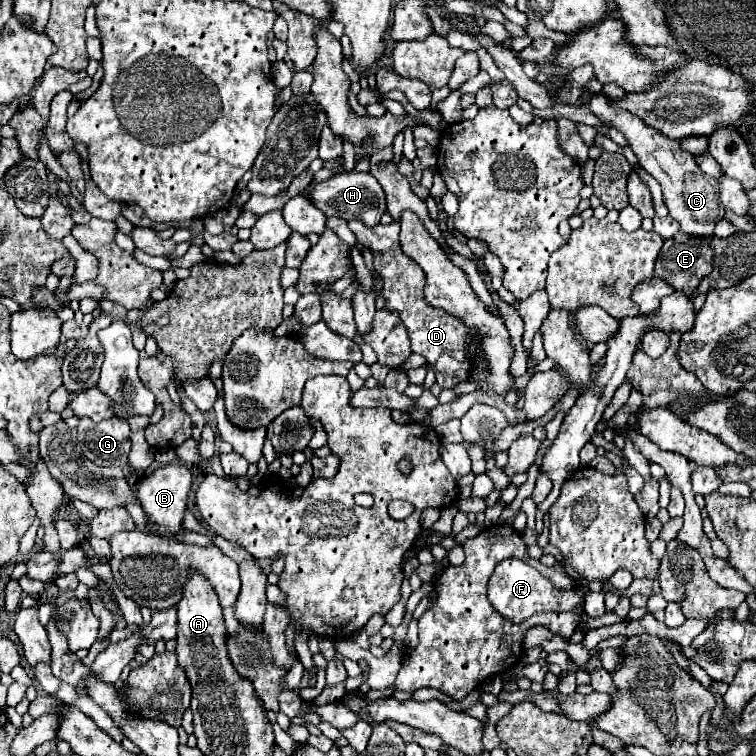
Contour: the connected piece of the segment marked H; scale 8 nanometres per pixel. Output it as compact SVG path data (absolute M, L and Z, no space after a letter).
M346 171L340 175L334 175L332 179L312 185L308 189L308 197L316 207L324 211L326 217L342 217L346 221L358 219L366 227L374 227L380 223L382 213L386 211L386 199L384 199L384 189L380 187L378 179L372 173L358 173L358 171Z

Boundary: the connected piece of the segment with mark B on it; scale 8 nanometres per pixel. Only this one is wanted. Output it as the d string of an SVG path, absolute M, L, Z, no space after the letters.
M176 463L164 465L164 467L156 469L152 475L140 479L136 497L138 497L140 505L144 507L144 511L148 513L148 519L152 523L150 533L164 535L164 533L180 531L190 487L192 487L192 473L190 473L190 469L184 467L184 465L176 465Z

